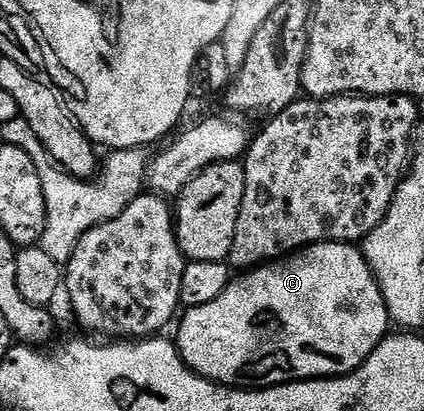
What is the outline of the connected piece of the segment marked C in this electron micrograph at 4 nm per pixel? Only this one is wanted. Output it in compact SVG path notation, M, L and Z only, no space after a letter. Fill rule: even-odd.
M311 243L293 252L292 255L274 259L272 263L263 263L260 267L246 270L238 275L241 275L238 279L237 276L230 278L227 289L223 289L223 293L219 293L215 301L207 301L207 305L188 308L184 312L185 316L184 314L180 316L181 324L179 324L180 319L176 324L178 327L175 342L181 360L196 375L201 375L212 383L221 383L225 387L234 389L260 389L280 387L282 383L299 383L307 379L332 379L339 375L349 375L355 369L359 369L359 365L363 365L363 361L367 361L367 357L371 357L373 350L385 340L386 335L390 334L391 320L387 313L387 305L383 301L383 293L367 265L360 246L351 243Z

